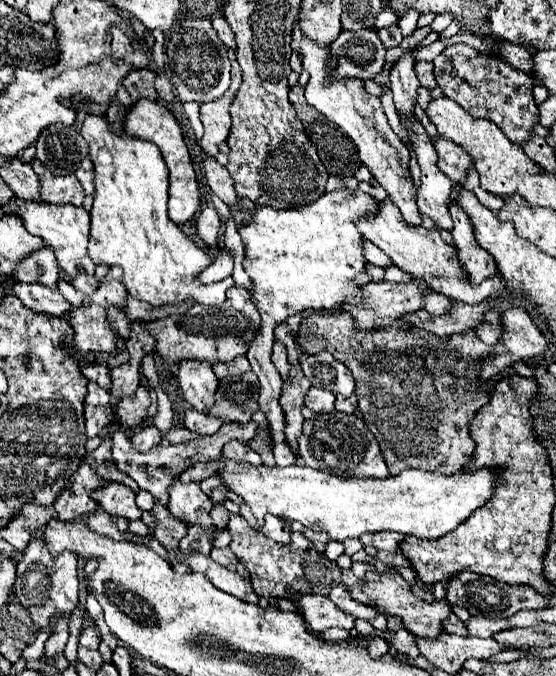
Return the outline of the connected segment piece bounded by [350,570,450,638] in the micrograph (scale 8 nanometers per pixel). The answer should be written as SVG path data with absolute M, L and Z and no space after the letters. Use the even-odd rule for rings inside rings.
M380 572L380 580L370 582L370 580L358 580L356 586L350 588L350 596L366 606L376 608L378 612L396 616L402 620L404 628L412 632L414 636L424 636L424 638L438 638L442 632L442 622L450 614L450 604L448 600L436 600L434 604L426 604L424 600L416 598L408 586L408 582L396 572Z

